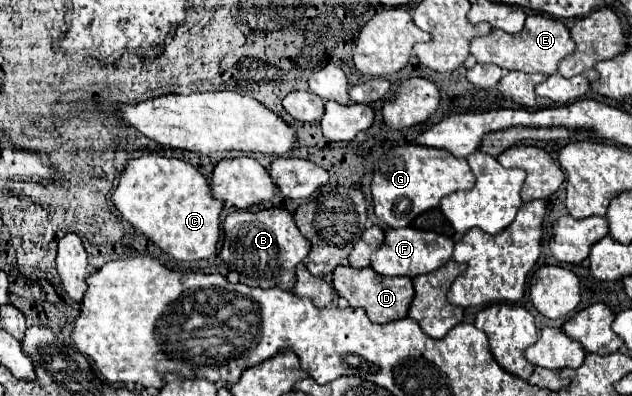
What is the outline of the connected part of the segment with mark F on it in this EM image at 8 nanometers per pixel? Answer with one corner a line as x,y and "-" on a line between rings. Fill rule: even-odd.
411,227
405,229
387,229
383,245
375,249
371,255
371,267
381,275
405,275
417,277
423,273
431,273
447,263
453,255
453,239
433,233
433,231
417,231

